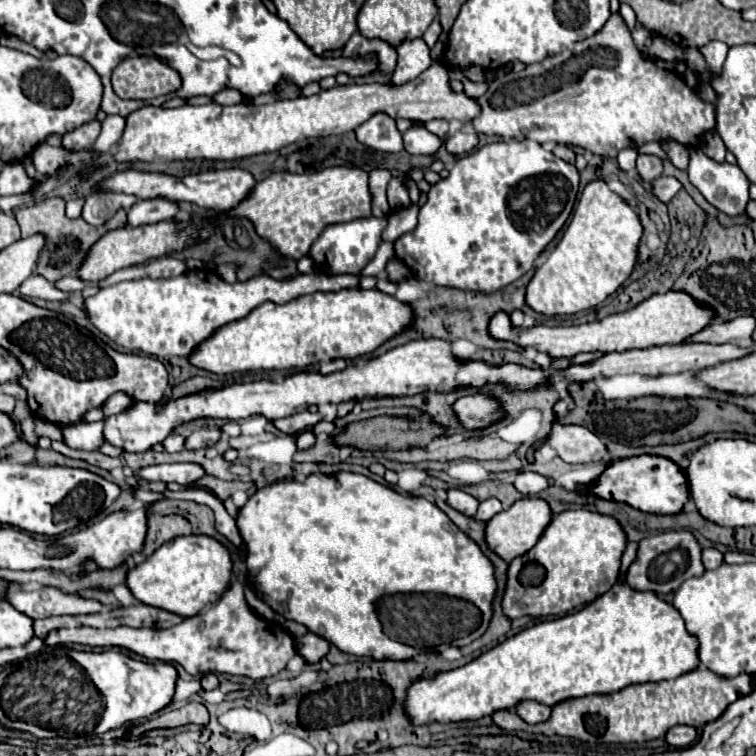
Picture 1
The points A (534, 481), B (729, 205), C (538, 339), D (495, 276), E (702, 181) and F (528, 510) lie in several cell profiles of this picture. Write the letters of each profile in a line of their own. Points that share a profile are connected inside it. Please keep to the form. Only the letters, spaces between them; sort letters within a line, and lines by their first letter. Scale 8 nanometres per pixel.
A
B E
C
D
F

